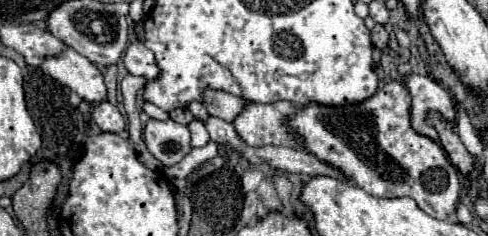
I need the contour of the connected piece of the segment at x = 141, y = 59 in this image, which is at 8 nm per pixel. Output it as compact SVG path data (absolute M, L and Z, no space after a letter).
M131 43L125 51L125 67L131 75L139 75L139 77L145 77L149 83L159 79L161 71L157 67L157 61L155 61L155 55L141 43Z

